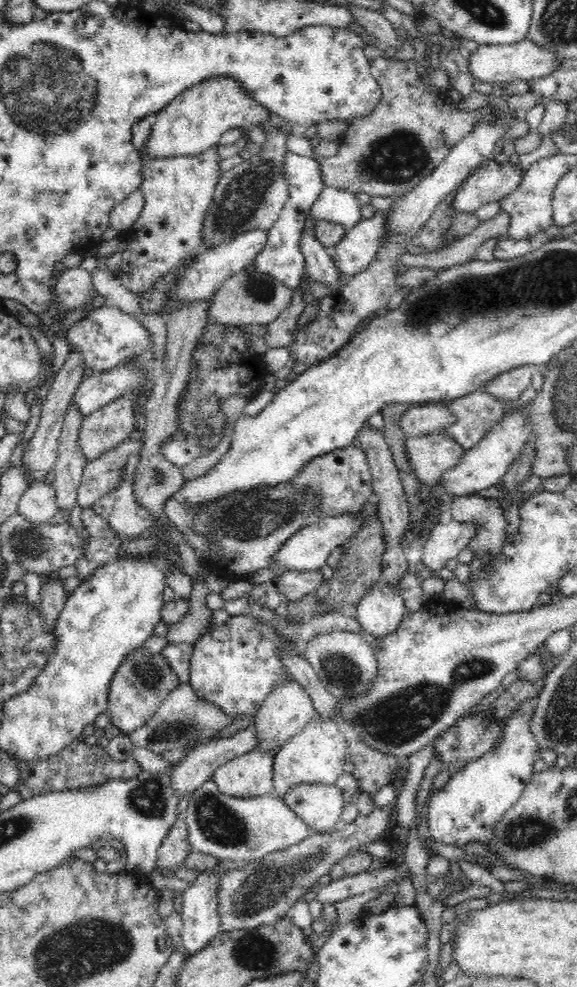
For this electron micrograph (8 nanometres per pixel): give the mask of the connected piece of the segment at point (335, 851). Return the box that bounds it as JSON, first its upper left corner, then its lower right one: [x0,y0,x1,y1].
[218,804,393,932]

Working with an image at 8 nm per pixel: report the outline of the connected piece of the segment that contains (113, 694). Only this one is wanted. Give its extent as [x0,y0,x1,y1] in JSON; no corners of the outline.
[107,647,181,734]

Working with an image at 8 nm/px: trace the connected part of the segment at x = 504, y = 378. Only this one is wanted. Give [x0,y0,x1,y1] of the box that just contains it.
[486,366,532,404]

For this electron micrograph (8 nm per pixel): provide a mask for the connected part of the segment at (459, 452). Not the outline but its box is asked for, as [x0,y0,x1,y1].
[406,433,466,487]

